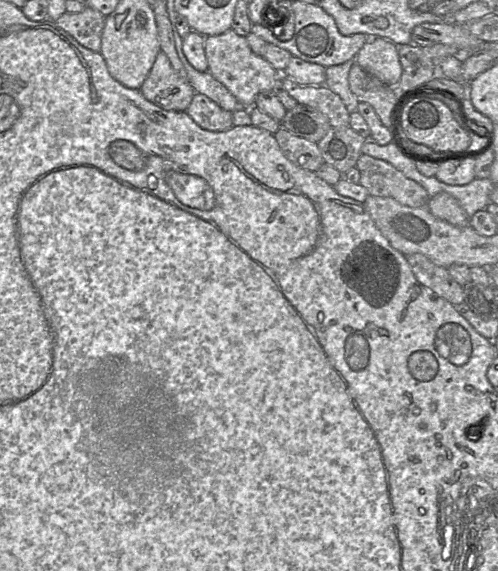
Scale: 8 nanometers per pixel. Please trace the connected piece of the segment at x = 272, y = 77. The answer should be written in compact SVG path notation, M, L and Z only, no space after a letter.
M232 28L220 35L205 36L204 42L209 73L245 108L253 107L256 96L262 91L272 90L281 76L265 58L253 53L246 37L239 36Z

